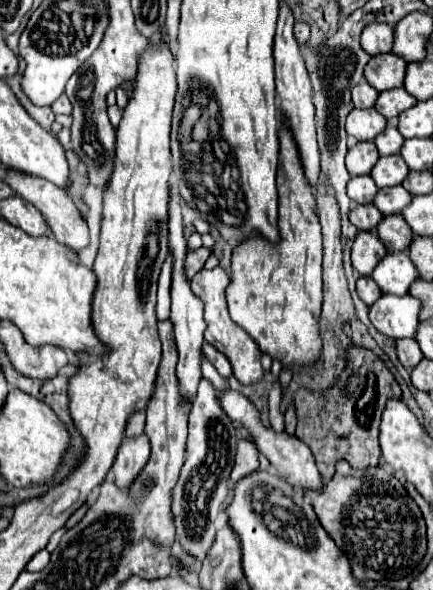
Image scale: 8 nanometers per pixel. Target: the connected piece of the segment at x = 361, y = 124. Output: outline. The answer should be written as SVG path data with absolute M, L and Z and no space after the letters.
M353 109L347 115L347 133L357 141L373 141L387 125L387 119L375 109Z

